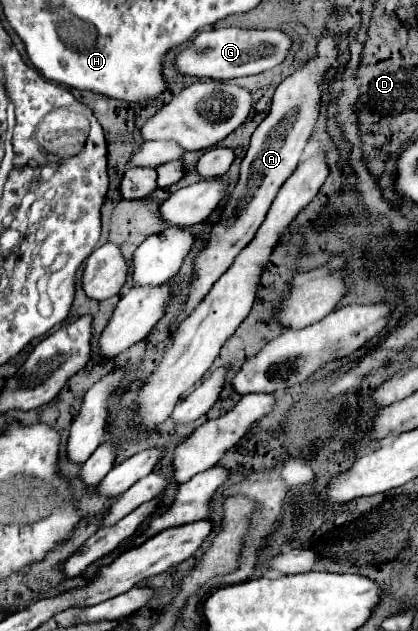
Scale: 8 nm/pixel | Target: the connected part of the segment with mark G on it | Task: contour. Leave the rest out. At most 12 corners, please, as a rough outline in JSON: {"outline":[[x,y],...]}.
{"outline":[[212,29],[174,57],[180,75],[230,81],[280,65],[282,31]]}

